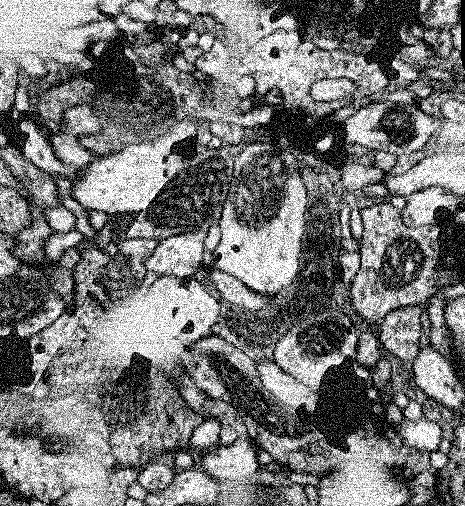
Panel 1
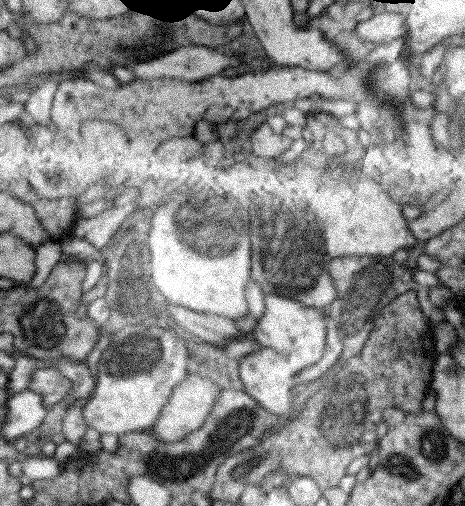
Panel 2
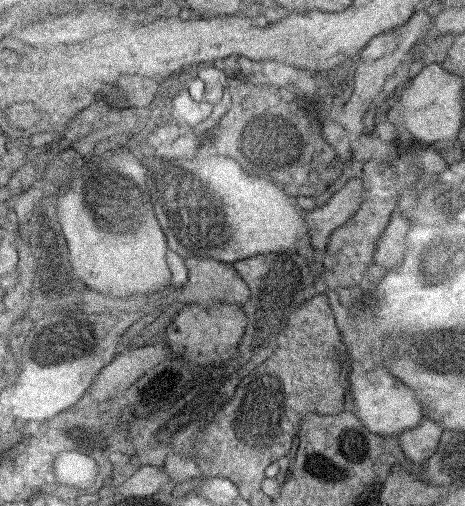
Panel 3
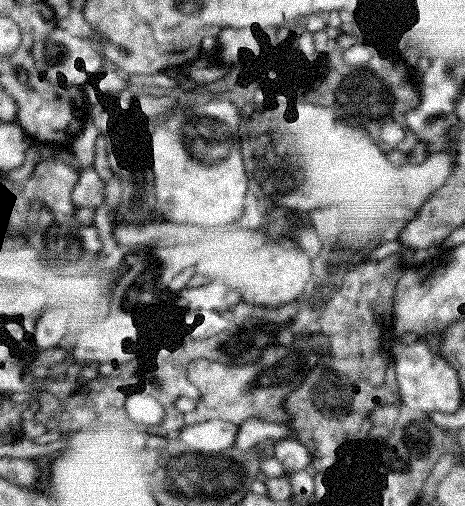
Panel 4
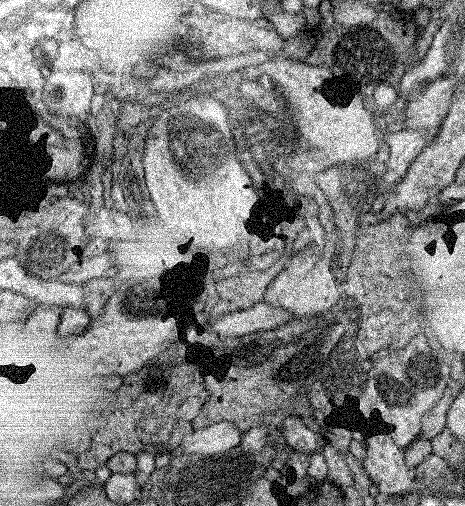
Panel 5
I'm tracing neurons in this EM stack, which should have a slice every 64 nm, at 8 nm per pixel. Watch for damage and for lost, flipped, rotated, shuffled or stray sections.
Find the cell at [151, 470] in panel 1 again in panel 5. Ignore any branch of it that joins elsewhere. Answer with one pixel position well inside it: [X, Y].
[302, 440]

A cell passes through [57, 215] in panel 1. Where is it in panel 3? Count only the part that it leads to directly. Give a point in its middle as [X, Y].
[329, 261]

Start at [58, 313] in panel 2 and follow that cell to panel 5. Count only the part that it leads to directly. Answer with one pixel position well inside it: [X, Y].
[50, 241]

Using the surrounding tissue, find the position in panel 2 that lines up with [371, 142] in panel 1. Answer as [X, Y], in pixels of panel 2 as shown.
[85, 187]

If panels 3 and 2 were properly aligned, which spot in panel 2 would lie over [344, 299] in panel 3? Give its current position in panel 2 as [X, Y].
[432, 294]

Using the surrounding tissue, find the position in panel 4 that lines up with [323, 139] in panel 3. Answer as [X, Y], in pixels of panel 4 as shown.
[413, 98]

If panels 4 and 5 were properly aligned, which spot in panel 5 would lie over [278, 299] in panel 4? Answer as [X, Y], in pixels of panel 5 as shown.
[316, 313]

